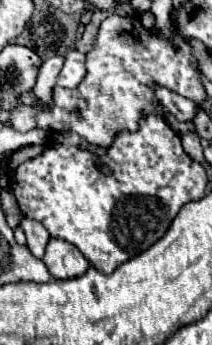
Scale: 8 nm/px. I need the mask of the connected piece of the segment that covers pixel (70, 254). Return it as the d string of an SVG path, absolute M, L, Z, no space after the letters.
M51 239L41 261L55 279L81 277L89 269L89 261L81 255L81 251L63 239Z

